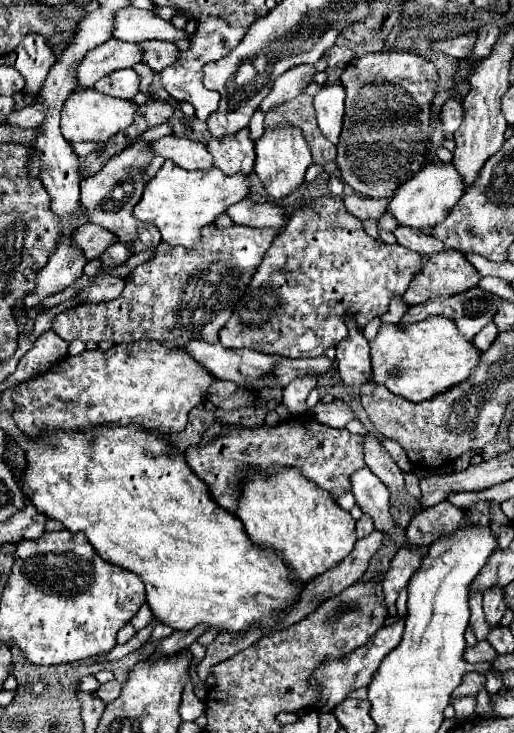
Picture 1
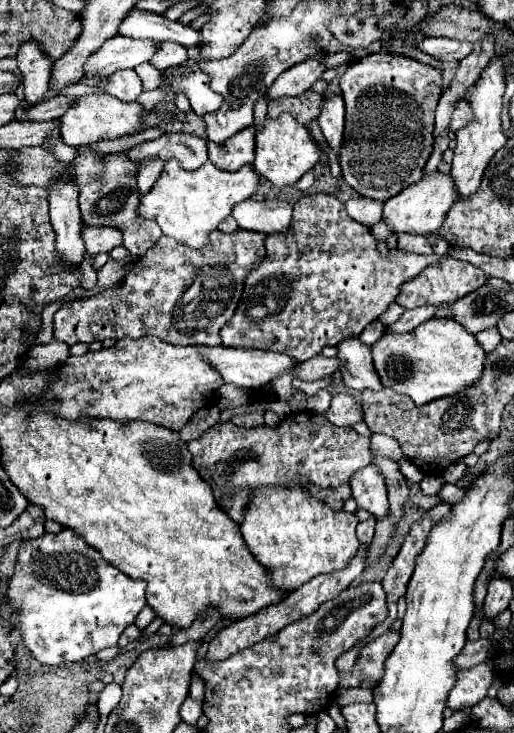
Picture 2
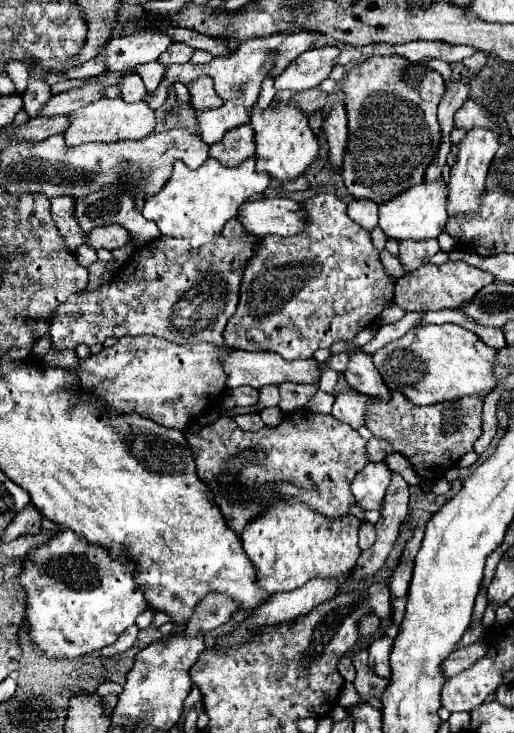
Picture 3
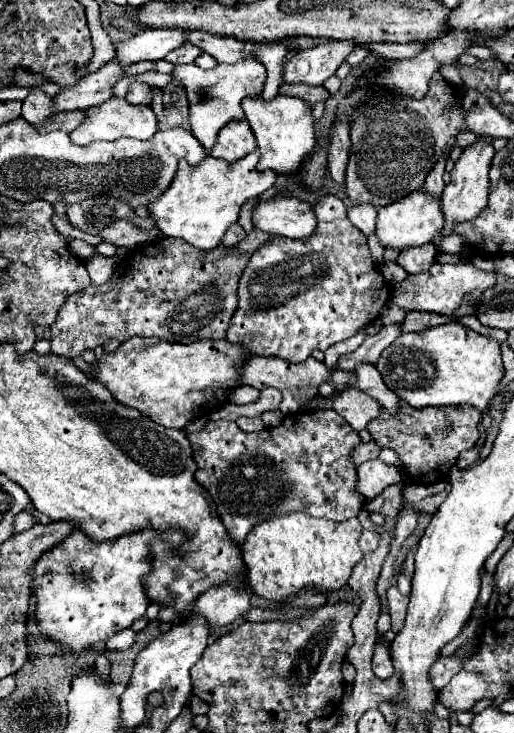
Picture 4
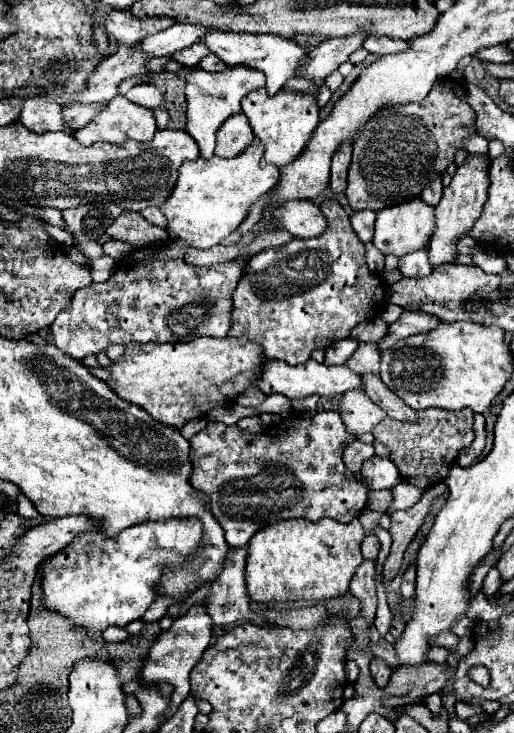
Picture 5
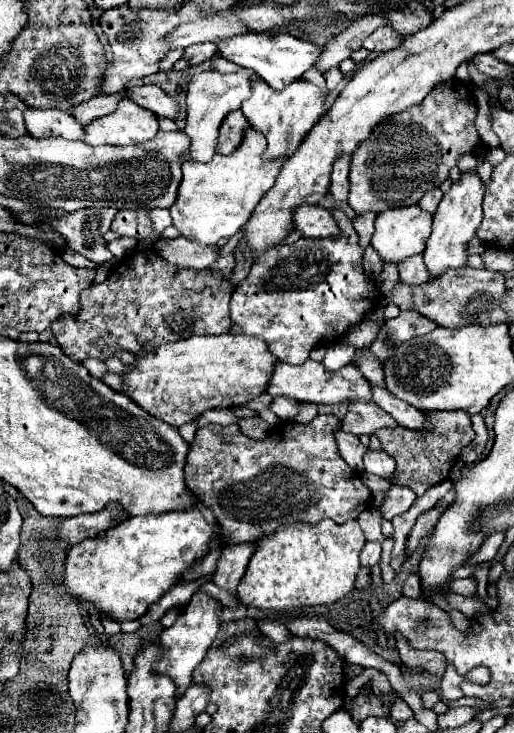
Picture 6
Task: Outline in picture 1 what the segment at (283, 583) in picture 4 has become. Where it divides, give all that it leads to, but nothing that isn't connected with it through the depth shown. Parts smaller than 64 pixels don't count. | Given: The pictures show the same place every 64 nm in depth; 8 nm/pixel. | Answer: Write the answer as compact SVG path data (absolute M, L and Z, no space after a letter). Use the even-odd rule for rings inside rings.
M284 466L268 476L254 474L252 478L242 480L236 516L244 522L252 542L284 554L284 562L298 582L308 582L336 566L336 562L352 552L354 542L358 540L354 530L356 520L342 510L324 488L304 478L300 468Z

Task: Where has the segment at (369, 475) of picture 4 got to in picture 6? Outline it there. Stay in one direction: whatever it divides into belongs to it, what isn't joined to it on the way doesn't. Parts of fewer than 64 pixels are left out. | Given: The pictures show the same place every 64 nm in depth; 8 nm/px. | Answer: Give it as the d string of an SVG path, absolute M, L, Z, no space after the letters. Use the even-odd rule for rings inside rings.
M368 450L364 456L364 470L370 474L376 474L384 480L392 480L394 470L396 470L396 462L386 454L386 452L374 452Z

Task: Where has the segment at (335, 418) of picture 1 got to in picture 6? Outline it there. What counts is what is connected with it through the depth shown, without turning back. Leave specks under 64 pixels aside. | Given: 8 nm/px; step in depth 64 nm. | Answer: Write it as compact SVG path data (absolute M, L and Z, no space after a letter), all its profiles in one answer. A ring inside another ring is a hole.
M348 400L348 414L342 420L344 432L362 436L386 426L396 426L396 422L380 406L370 400Z

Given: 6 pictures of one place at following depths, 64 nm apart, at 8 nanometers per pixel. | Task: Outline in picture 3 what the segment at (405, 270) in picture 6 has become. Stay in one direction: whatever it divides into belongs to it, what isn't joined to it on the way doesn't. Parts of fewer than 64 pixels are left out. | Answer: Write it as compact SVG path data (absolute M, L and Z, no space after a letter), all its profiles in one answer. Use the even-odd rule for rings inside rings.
M436 238L430 240L400 240L400 262L408 268L408 270L416 270L420 268L430 256L434 256L436 252L440 252L440 244Z

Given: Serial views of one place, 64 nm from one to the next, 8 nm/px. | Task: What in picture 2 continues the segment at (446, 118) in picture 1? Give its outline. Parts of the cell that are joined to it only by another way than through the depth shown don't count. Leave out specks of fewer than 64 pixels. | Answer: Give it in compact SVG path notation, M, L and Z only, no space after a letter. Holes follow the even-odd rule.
M466 100L456 102L454 112L452 112L452 122L450 122L450 132L460 130L464 124L468 124L468 120L472 120L472 110L468 108Z

